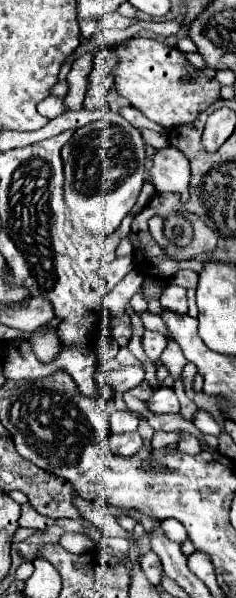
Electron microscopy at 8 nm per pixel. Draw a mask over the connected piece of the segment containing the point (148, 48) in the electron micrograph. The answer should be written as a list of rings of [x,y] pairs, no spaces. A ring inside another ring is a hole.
[[[132,36],[116,44],[112,50],[118,56],[118,62],[114,68],[116,92],[124,96],[134,108],[144,112],[152,122],[164,128],[192,122],[198,112],[206,110],[212,102],[220,98],[218,80],[194,74],[192,64],[182,56],[178,48],[170,48],[152,38]],[[184,76],[190,76],[192,82],[182,84],[180,80]]]

